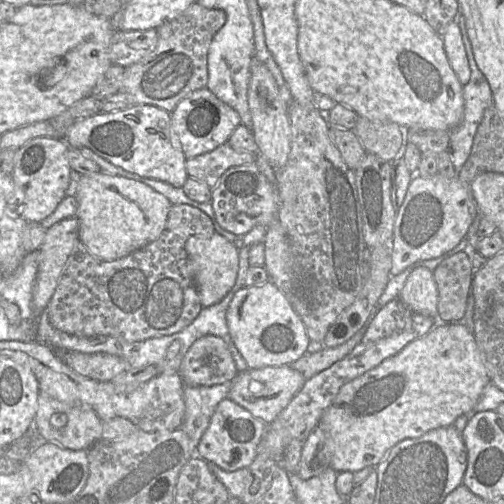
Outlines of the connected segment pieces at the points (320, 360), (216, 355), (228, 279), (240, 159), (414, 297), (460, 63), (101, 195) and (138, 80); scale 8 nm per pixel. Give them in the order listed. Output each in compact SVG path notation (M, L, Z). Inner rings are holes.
M375 307L372 310L364 326L347 342L333 348L323 348L316 353L305 353L302 357L291 363L289 366L300 372L306 379L329 368L335 362L348 355L361 341L367 326L379 309L379 307Z
M214 335L197 339L184 355L179 375L188 386L232 382L238 372L226 343Z
M215 232L212 235L190 236L185 244L190 273L202 307L219 303L233 288L239 269L238 249L225 237Z
M227 143L216 149L186 160L189 177L204 182L212 189L223 173L234 166L255 164L256 155L247 151L238 151Z
M419 267L408 276L399 299L413 311L437 318L438 289L433 271Z
M457 20L452 21L445 34L442 36L444 49L450 65L456 73L460 83L465 86L471 77L471 69L468 62L462 33Z
M105 172L82 176L76 199L79 240L103 261L125 257L156 240L165 229L172 206L164 195L148 185Z
M192 3L176 18L164 22L157 29L158 42L151 54L125 68L120 91L130 97L132 105L153 105L171 113L190 93L207 87L209 47L225 21L224 11Z

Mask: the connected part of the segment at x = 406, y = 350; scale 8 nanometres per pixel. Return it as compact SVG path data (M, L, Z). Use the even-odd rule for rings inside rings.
M438 322L428 334L410 342L397 354L339 389L318 423L327 440L329 467L337 473L355 473L365 467L375 467L398 442L418 438L437 428L453 426L458 417L472 412L489 382L469 328L460 322Z

